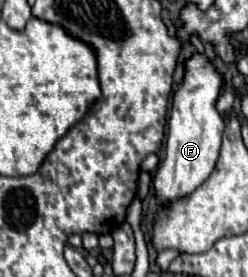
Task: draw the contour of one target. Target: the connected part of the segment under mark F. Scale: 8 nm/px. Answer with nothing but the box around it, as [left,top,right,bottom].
[153,53,223,205]

